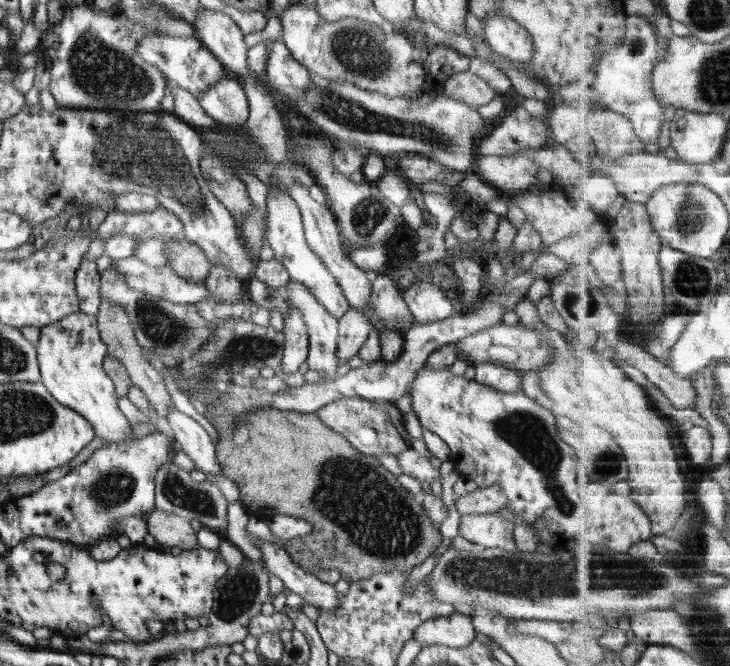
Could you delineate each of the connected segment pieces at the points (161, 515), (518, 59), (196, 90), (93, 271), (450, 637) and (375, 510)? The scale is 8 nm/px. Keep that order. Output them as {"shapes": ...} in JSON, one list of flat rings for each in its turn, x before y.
{"shapes":[[[154,509,145,517,148,533,157,543,180,546,183,550,196,549,198,545,197,533,191,524,174,513]],[[488,15,485,20,483,39,492,52,524,66,532,62,532,37,521,24,504,15]],[[150,32,144,40,138,42,136,48,142,60,162,71,166,79,191,92,196,98,209,86,216,84,218,79,225,77,226,72,220,62,196,38,176,37,164,33]],[[83,260,75,274,76,294,78,295,79,310,89,315,98,312,101,289,101,273,96,269,95,261]],[[455,612,450,616,425,620,413,632,422,646,440,644,450,648,466,647,476,638,470,616]],[[260,407,236,415,230,429,216,431,219,435,215,446,216,461,220,462,224,476,237,484,239,500,251,514,264,522,275,515,287,514,314,524,310,536,286,540,284,544,286,552,305,571,315,574,318,565,334,567,341,571,343,579,353,582,378,572,390,572,393,568,411,570,440,548,443,536,434,528,419,497,404,489,378,458,362,455,344,436,321,423,315,413]]]}

